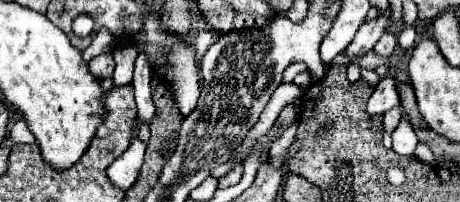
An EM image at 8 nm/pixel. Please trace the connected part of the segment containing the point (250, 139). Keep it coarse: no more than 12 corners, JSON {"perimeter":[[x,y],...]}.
{"perimeter":[[282,83],[274,91],[258,123],[234,151],[236,161],[246,159],[262,135],[272,129],[280,111],[294,103],[300,87]]}

